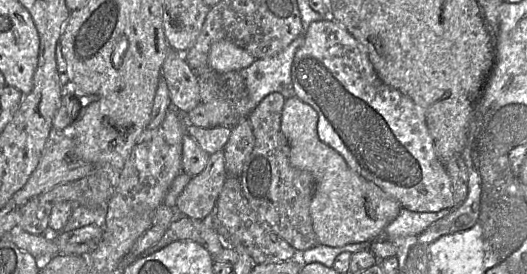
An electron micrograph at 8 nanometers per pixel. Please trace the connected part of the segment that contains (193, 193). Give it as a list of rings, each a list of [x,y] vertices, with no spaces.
[[[223,150],[210,155],[205,169],[193,177],[178,196],[175,209],[190,218],[206,220],[212,215],[228,177]]]

